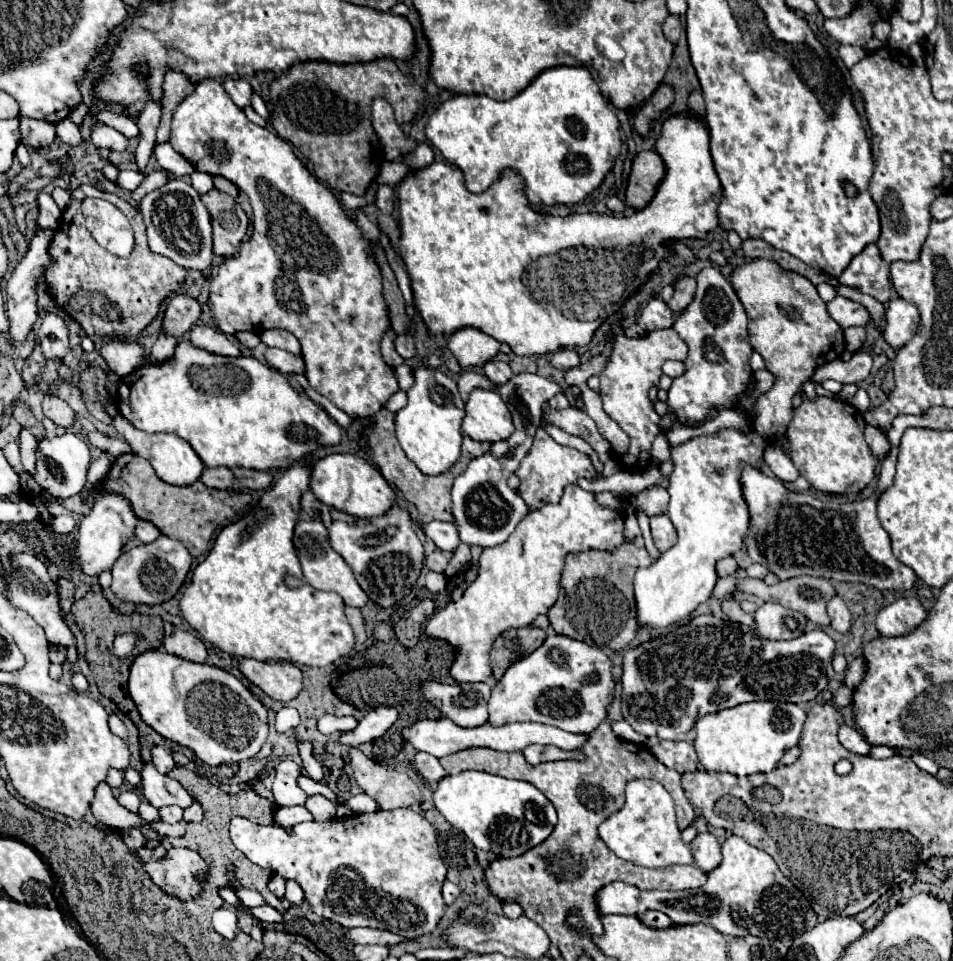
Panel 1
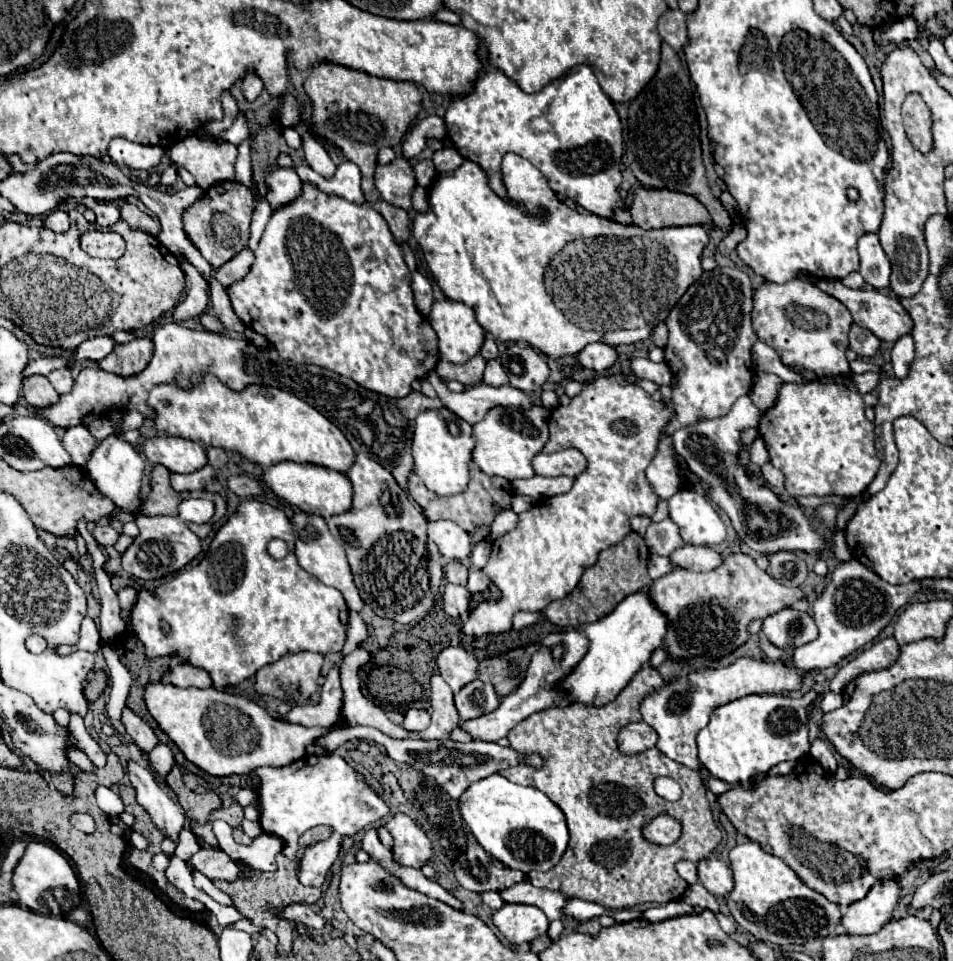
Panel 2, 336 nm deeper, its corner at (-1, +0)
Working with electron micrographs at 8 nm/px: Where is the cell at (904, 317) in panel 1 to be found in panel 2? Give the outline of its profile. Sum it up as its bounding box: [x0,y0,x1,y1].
[891,334,915,378]

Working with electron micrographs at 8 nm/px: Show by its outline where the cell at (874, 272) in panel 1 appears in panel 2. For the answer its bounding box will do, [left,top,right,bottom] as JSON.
[859,234,891,288]

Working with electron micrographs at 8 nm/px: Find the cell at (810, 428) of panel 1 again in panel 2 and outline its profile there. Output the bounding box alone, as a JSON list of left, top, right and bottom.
[757,376,879,496]

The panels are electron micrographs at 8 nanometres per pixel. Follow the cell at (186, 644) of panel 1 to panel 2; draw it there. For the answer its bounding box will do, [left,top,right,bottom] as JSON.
[169,662,211,688]

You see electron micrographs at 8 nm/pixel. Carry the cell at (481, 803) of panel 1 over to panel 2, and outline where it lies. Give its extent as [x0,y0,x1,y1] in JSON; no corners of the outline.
[459,774,569,872]

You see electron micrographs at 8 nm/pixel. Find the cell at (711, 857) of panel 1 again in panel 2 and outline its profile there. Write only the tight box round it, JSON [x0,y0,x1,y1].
[697,856,733,896]

